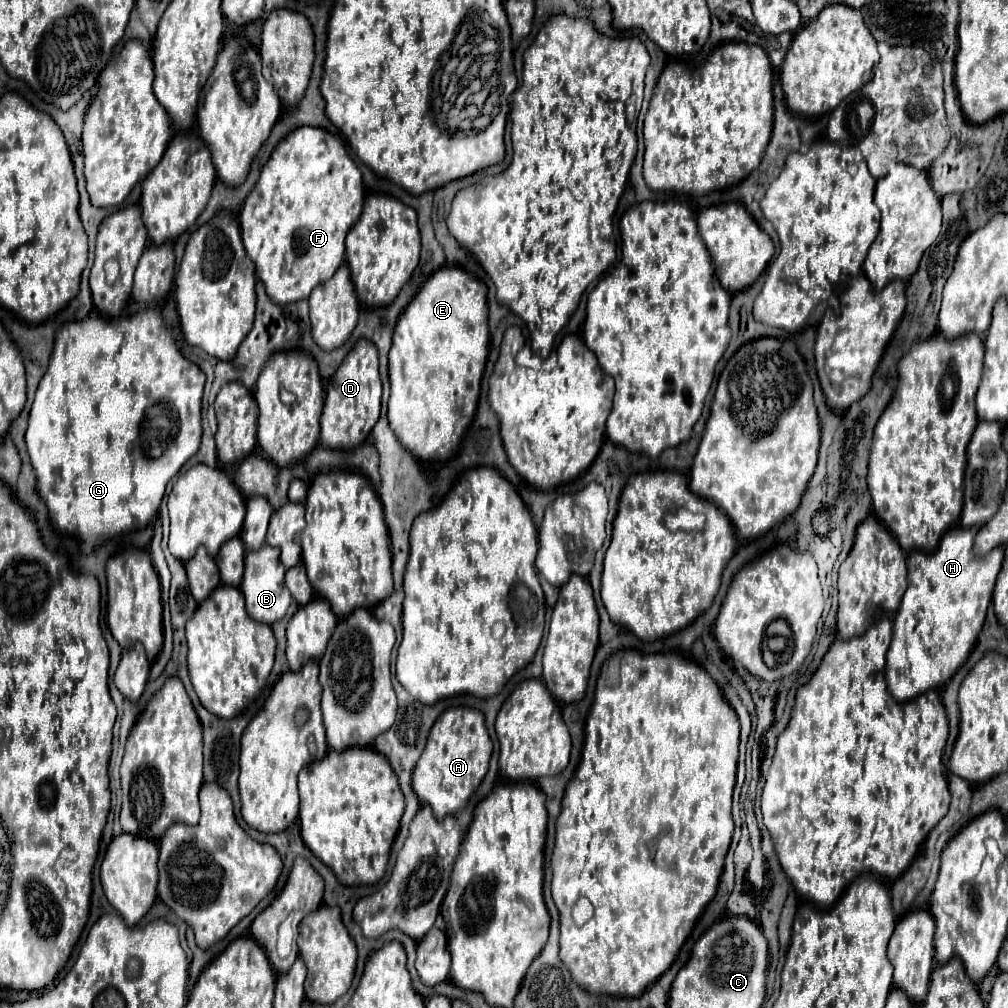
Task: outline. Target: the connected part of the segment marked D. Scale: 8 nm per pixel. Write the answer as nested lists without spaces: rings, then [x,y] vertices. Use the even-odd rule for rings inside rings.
[[[360,339],[328,381],[324,411],[320,419],[322,423],[320,443],[332,449],[358,447],[378,421],[380,399],[382,399],[382,383],[378,375],[378,349],[372,341]]]

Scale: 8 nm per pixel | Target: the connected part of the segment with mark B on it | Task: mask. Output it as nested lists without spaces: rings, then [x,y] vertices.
[[[264,543],[260,549],[246,553],[244,565],[246,565],[246,569],[244,569],[240,589],[242,589],[244,597],[246,597],[246,613],[254,621],[260,621],[260,623],[266,623],[266,625],[272,625],[272,623],[280,621],[286,615],[286,611],[288,611],[288,607],[292,603],[292,597],[290,597],[290,591],[284,585],[286,567],[280,561],[278,549]]]

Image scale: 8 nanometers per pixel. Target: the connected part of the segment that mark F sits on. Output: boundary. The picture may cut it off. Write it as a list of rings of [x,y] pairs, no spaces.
[[[298,127],[294,129],[288,137],[284,137],[276,149],[272,151],[268,163],[262,167],[262,173],[260,173],[260,179],[256,181],[254,189],[250,191],[250,195],[246,197],[244,201],[244,207],[238,215],[238,221],[240,221],[240,233],[242,233],[242,241],[244,241],[244,249],[248,253],[248,257],[252,259],[252,263],[256,265],[256,275],[262,279],[264,287],[266,287],[266,293],[270,295],[272,301],[276,303],[292,303],[292,301],[302,301],[302,299],[308,299],[308,295],[318,287],[318,285],[324,285],[326,281],[330,281],[330,277],[336,273],[336,269],[342,265],[344,261],[344,239],[346,239],[346,233],[350,231],[350,227],[354,225],[354,221],[358,221],[360,217],[360,211],[362,211],[362,201],[364,201],[364,187],[362,187],[362,175],[360,175],[360,169],[356,167],[356,163],[350,159],[348,155],[348,149],[344,147],[342,139],[320,129],[320,127]]]

